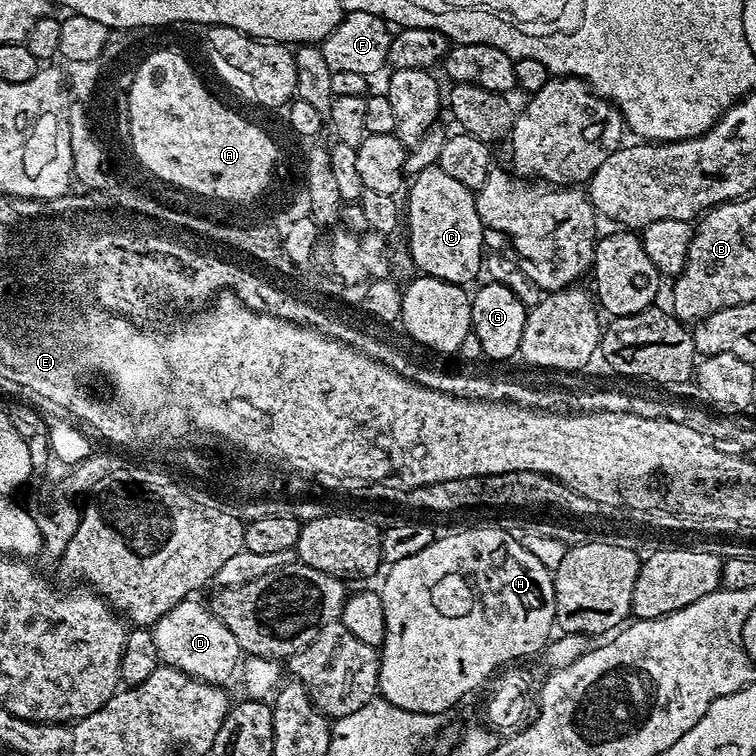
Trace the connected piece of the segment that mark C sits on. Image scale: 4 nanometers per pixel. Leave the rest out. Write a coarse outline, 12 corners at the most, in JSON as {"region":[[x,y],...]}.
{"region":[[427,168],[407,189],[419,271],[467,285],[486,229],[473,189]]}

